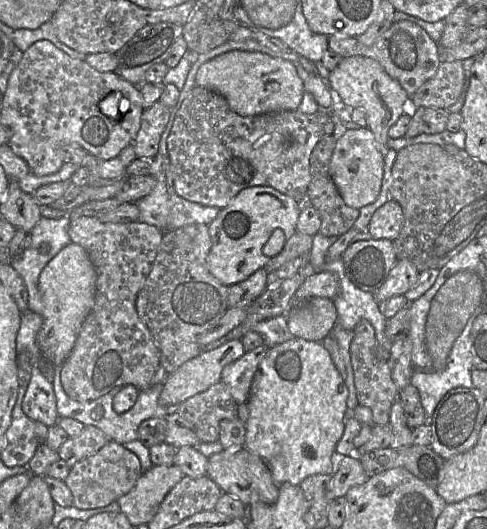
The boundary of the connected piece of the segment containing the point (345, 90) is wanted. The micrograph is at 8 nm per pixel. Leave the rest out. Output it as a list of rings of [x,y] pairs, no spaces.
[[[352,56],[343,58],[335,69],[330,71],[329,86],[342,98],[343,102],[353,108],[364,111],[367,115],[367,127],[372,131],[377,149],[385,156],[388,151],[388,131],[399,117],[409,110],[409,95],[399,82],[393,79],[379,62],[368,57]]]

